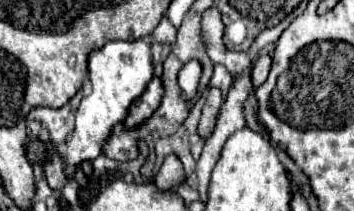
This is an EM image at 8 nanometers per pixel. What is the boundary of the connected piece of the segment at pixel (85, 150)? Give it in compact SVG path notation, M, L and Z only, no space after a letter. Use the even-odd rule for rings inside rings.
M144 39L134 41L108 41L104 47L92 51L88 55L88 71L92 81L92 91L86 95L76 113L76 129L68 143L66 151L66 173L72 175L74 167L82 161L92 161L102 153L102 147L110 133L120 125L128 113L128 107L134 99L138 99L146 85L152 81L152 53L150 45ZM122 55L130 55L132 61L124 63Z

